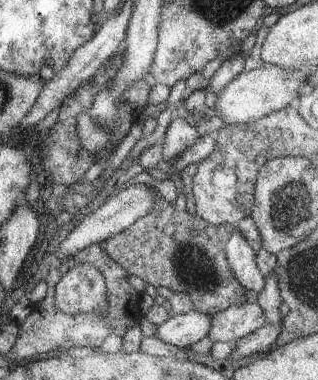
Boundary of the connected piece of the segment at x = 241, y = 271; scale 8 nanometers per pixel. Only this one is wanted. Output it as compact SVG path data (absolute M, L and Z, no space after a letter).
M233 225L229 240L225 244L226 258L230 262L234 277L243 288L259 293L265 286L263 274L256 264L256 252L250 243L243 238L243 234Z

